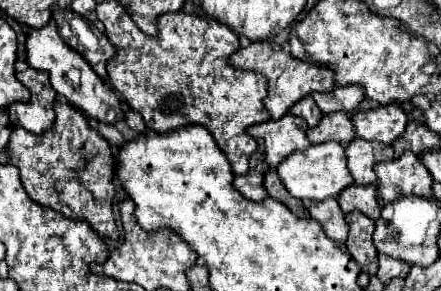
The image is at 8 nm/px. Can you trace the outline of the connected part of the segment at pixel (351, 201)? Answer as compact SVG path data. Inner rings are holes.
M350 185L338 195L338 203L344 213L362 211L370 219L380 219L382 207L376 201L376 187L374 185Z

